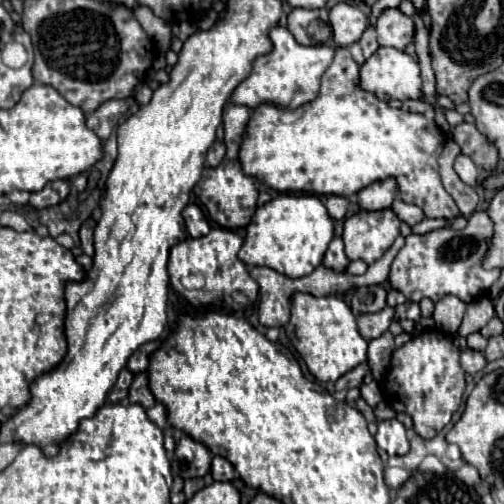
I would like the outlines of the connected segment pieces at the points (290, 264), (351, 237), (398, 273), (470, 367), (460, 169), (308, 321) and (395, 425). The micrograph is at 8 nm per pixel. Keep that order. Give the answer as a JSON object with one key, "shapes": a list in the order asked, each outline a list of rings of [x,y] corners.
{"shapes":[[[[279,195],[261,205],[247,227],[239,259],[247,267],[265,265],[285,277],[305,277],[321,265],[325,249],[333,239],[333,219],[315,195]]],[[[391,209],[383,211],[359,211],[357,215],[345,219],[345,231],[343,231],[343,243],[345,243],[345,255],[355,261],[363,259],[365,263],[377,261],[397,239],[399,235],[399,225],[401,221]]],[[[485,211],[473,213],[469,217],[469,223],[465,229],[457,231],[451,227],[429,231],[425,235],[411,233],[407,237],[405,247],[397,253],[389,283],[393,289],[401,291],[409,301],[421,301],[423,297],[429,297],[431,301],[439,301],[445,295],[455,295],[463,303],[471,303],[473,299],[485,295],[489,287],[497,281],[499,269],[485,271],[481,267],[481,259],[487,253],[487,241],[493,235],[493,223],[487,217]]],[[[465,349],[465,351],[461,353],[461,367],[463,367],[465,373],[475,375],[475,373],[479,373],[481,369],[485,369],[485,365],[487,365],[487,361],[485,361],[485,355],[483,355],[483,353],[473,351],[473,349]]],[[[459,155],[455,159],[455,173],[461,177],[463,183],[467,183],[469,187],[479,187],[479,169],[475,167],[475,163],[467,157],[467,155]]],[[[297,293],[291,305],[291,321],[285,327],[297,353],[303,357],[311,375],[319,381],[337,381],[341,375],[367,361],[367,341],[357,331],[357,319],[349,305],[337,297],[313,297]]],[[[385,419],[379,423],[379,431],[375,435],[377,447],[385,449],[387,455],[407,455],[409,439],[405,427],[397,419]]]]}

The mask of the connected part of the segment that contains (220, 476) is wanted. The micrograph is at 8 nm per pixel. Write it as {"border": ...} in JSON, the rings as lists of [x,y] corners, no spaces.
{"border":[[[213,457],[211,477],[213,477],[213,481],[233,481],[235,479],[235,469],[227,459]]]}

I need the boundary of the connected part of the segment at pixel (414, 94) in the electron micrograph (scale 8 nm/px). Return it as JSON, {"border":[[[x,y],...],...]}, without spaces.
{"border":[[[379,47],[361,67],[361,87],[379,99],[421,99],[421,71],[417,59],[399,49]]]}

